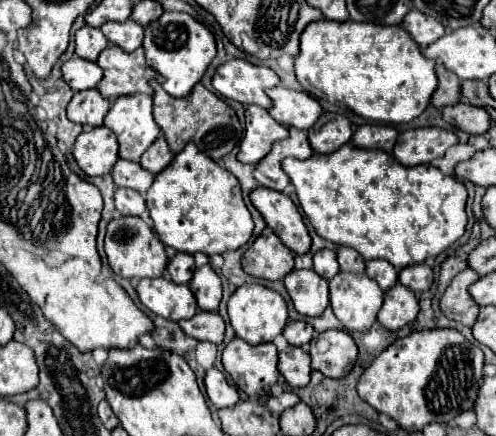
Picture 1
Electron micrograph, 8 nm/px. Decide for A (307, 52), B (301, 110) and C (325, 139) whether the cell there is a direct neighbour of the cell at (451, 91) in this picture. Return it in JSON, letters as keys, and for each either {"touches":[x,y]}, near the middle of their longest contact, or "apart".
{"A":{"touches":[436,84]},"B":"apart","C":"apart"}

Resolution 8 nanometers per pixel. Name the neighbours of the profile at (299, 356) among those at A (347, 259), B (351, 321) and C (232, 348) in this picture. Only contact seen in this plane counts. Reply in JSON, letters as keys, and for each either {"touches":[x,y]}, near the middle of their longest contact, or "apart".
{"A":"apart","B":"apart","C":{"touches":[277,364]}}

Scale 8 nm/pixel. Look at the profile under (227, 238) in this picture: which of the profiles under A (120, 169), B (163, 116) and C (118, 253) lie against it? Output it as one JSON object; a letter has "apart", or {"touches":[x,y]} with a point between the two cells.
{"A":{"touches":[150,186]},"B":{"touches":[198,149]},"C":{"touches":[157,237]}}

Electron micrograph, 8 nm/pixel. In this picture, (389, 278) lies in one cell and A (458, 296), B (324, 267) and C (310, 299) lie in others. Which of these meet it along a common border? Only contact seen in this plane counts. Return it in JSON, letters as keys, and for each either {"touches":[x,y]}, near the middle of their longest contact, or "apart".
{"A":"apart","B":"apart","C":"apart"}

